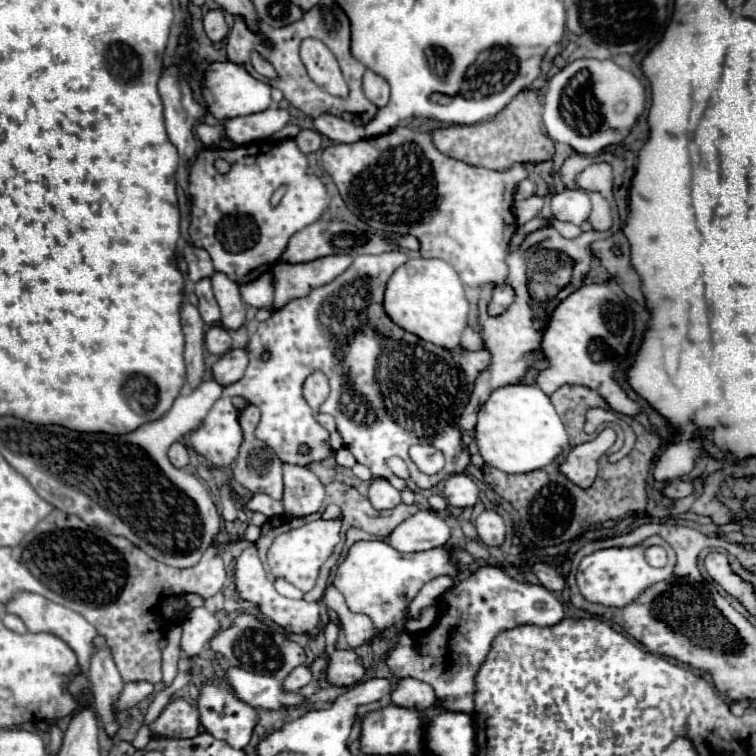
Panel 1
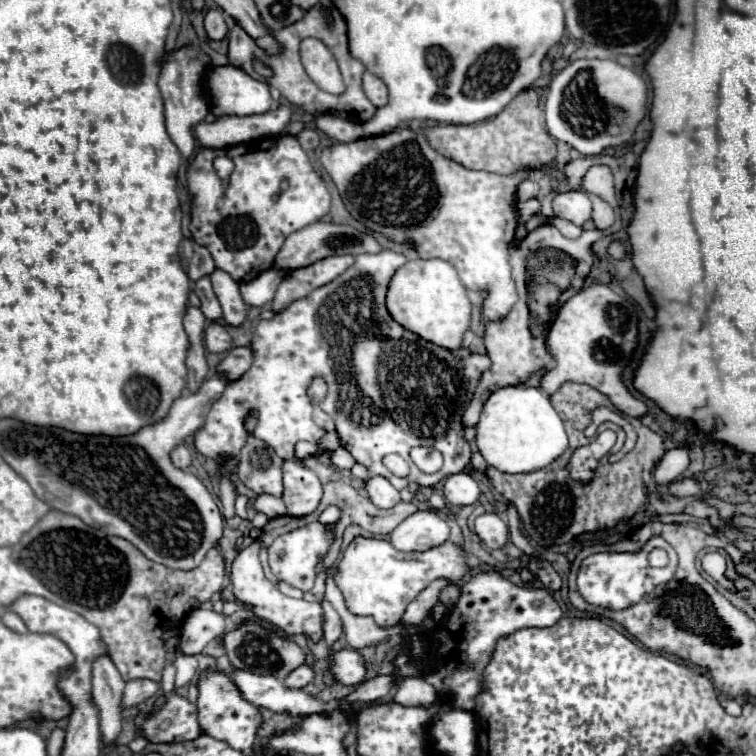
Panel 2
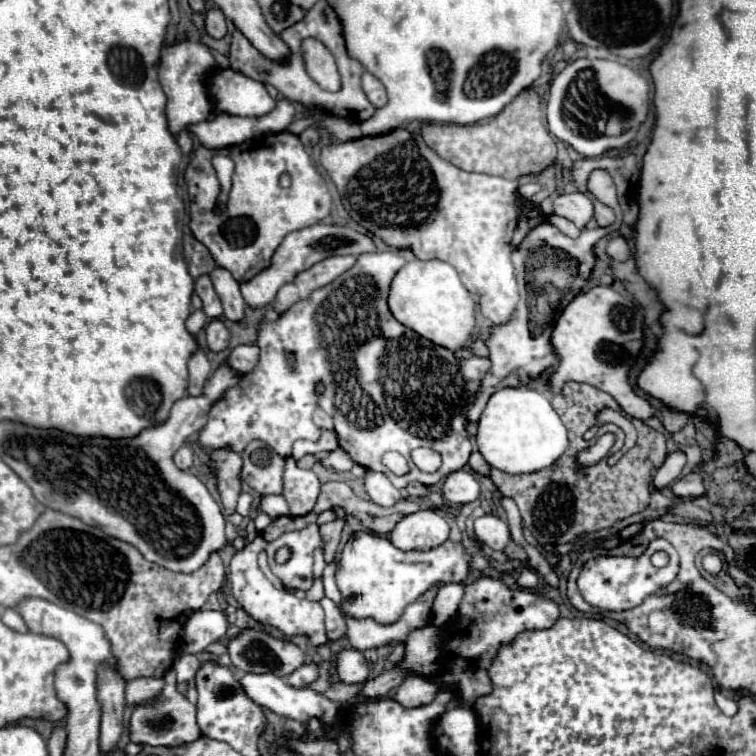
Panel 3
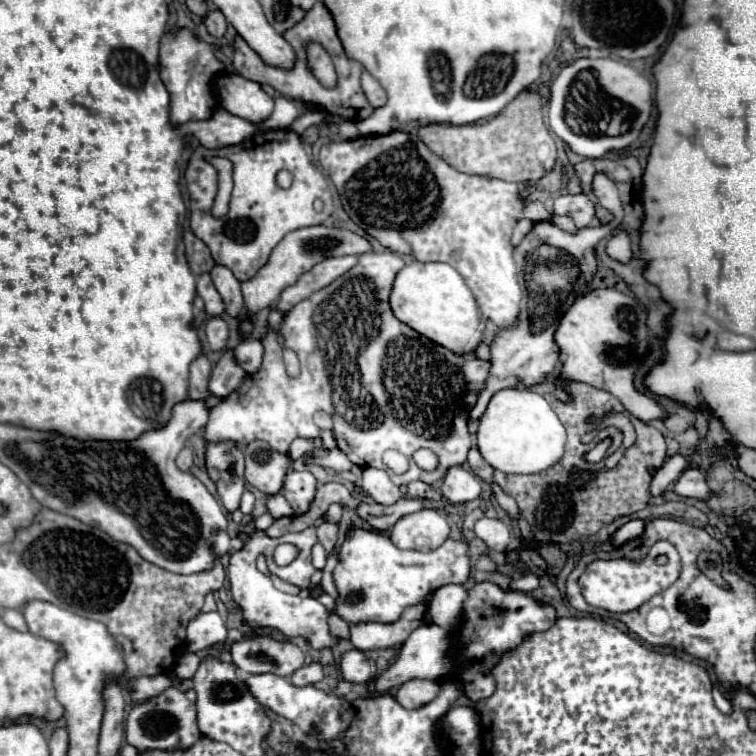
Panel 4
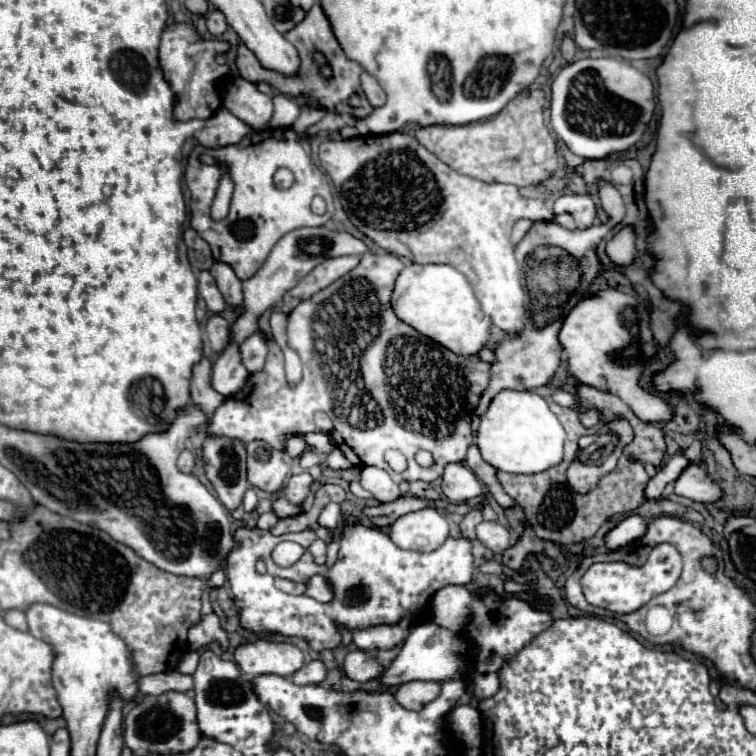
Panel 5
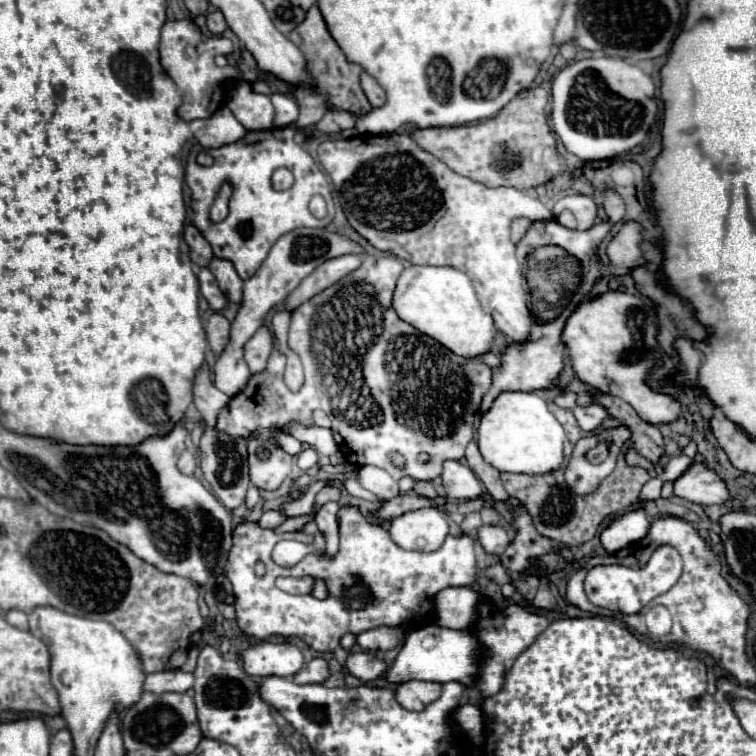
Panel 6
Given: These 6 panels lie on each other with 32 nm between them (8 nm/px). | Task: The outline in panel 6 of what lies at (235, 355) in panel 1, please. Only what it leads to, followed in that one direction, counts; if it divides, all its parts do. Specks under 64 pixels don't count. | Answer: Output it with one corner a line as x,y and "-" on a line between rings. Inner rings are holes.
262,326
260,332
256,332
256,336
252,336
252,340
248,340
248,344
244,346
244,360
248,362
252,374
258,374
266,368
266,362
274,348
274,340
276,338
270,328

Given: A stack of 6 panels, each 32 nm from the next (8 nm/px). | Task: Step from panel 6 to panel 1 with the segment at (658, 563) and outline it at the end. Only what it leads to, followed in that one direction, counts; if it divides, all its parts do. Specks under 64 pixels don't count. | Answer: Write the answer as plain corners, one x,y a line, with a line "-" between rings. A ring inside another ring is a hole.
650,536
640,546
634,546
634,548
608,548
608,550
598,550
586,556
581,560
577,569
576,583
580,593
587,601
610,606
610,608
622,608
622,606
628,606
630,602
636,602
638,596
652,584
668,580
672,576
674,566
676,566
674,550
660,536
-
650,546
662,546
668,550
670,560
664,568
648,566
644,552

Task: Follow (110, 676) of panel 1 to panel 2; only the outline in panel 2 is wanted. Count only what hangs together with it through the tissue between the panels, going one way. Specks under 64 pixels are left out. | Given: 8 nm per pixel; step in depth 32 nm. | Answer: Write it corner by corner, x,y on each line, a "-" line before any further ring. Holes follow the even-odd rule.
108,656
94,664
94,700
100,710
100,732
106,746
114,746
122,730
122,692
124,678

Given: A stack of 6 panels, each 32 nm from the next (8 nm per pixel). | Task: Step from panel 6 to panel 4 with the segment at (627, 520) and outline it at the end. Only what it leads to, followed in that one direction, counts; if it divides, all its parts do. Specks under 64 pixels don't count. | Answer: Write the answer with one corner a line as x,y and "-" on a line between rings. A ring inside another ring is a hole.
628,520
626,524
622,524
612,536
610,536
610,544
612,546
622,546
638,536
644,534
644,520

